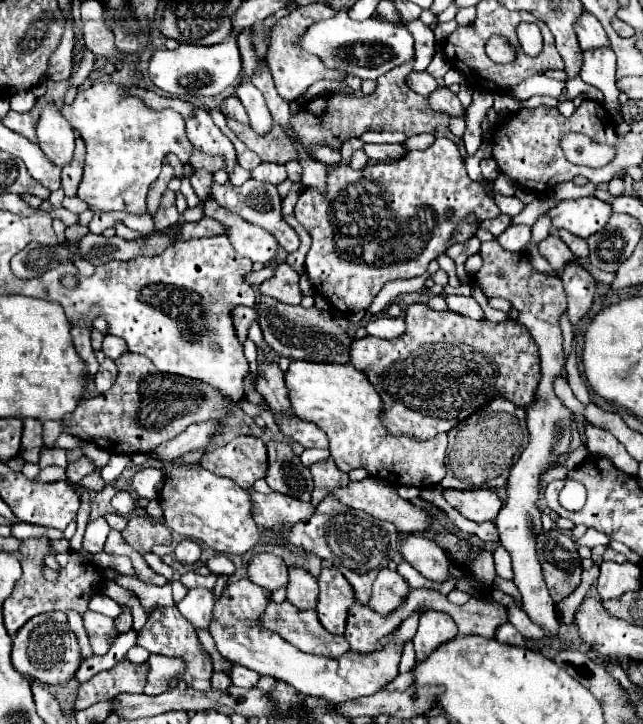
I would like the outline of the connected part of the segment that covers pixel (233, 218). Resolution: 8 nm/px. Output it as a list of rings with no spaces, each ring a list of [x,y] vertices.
[[[214,199],[204,201],[204,217],[216,219],[226,229],[226,237],[234,249],[254,263],[268,263],[276,257],[278,241],[266,233],[266,229],[256,227],[250,221],[222,209]]]

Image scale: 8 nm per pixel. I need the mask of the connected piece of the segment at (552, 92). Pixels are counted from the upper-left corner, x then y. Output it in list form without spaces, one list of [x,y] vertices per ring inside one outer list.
[[[534,75],[510,89],[510,93],[520,100],[527,100],[535,95],[548,95],[558,99],[564,93],[564,81],[556,81],[546,75]]]

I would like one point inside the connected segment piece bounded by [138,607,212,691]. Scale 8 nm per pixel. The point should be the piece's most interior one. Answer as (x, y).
(166, 632)

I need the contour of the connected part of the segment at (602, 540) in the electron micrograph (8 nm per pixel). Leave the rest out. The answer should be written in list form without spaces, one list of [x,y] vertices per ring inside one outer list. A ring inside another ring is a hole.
[[[588,529],[586,533],[584,533],[584,537],[580,537],[578,539],[578,545],[586,545],[586,547],[596,547],[596,545],[608,545],[610,543],[610,539],[608,539],[608,535],[606,533],[600,533],[600,531],[596,531],[596,529]]]

